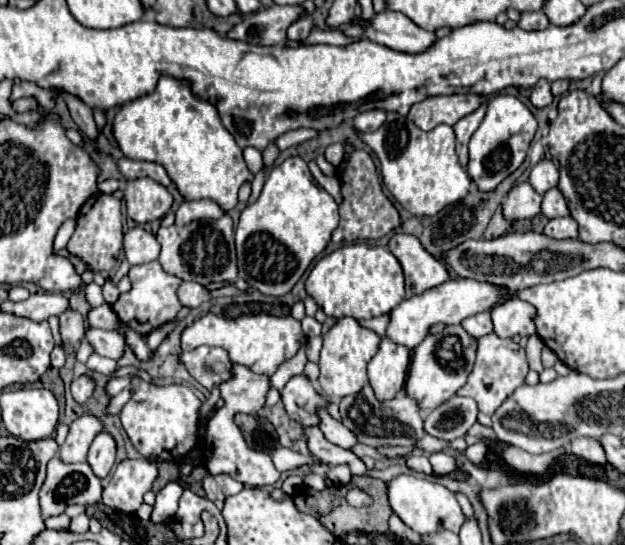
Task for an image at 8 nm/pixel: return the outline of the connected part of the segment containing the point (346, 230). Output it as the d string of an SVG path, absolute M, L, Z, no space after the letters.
M352 150L348 158L336 166L336 178L340 182L340 224L332 234L332 242L336 244L348 244L358 240L378 240L386 236L390 230L400 226L400 216L394 208L394 204L384 196L376 166L368 152L364 150Z

